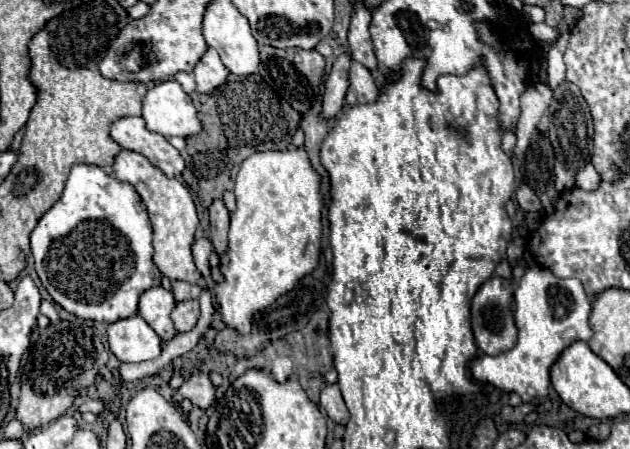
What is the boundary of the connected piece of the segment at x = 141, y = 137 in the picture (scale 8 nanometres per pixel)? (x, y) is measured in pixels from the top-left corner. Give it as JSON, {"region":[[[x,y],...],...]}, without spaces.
{"region":[[[141,116],[117,120],[111,126],[111,138],[121,148],[143,154],[167,178],[179,178],[185,170],[185,160],[181,158],[179,150],[173,148],[165,136],[149,132]]]}

